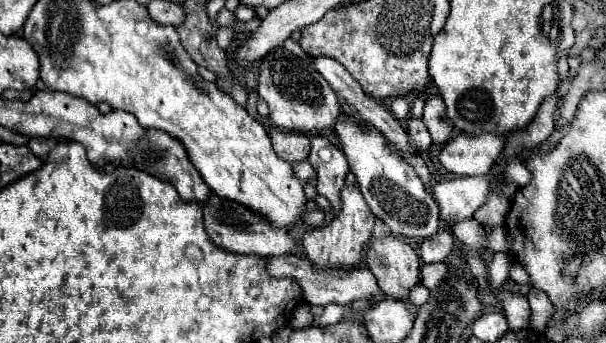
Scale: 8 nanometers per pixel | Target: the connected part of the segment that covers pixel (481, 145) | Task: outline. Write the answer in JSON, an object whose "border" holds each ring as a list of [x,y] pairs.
{"border":[[[484,132],[480,136],[460,134],[442,148],[440,164],[456,176],[486,174],[502,156],[504,146],[506,136],[500,132]]]}

